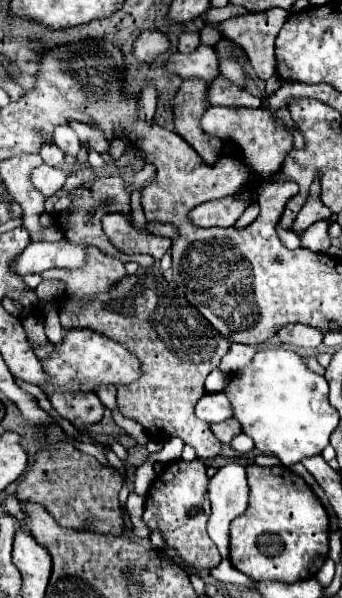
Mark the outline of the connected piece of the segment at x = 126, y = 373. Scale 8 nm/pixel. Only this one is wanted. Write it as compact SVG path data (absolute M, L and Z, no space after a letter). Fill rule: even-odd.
M67 330L63 344L55 346L55 352L43 362L43 368L55 382L65 384L67 390L79 390L77 384L83 384L83 390L95 392L95 386L101 382L129 384L139 378L139 360L121 344L91 330Z

